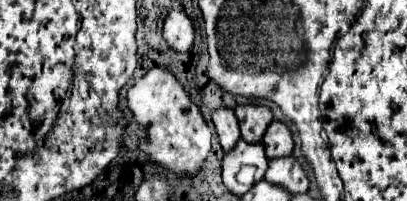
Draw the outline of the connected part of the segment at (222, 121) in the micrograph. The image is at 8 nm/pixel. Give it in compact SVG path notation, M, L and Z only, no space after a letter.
M218 108L212 112L212 122L216 126L220 144L224 152L230 152L234 144L240 140L240 130L238 130L238 118L232 108Z

